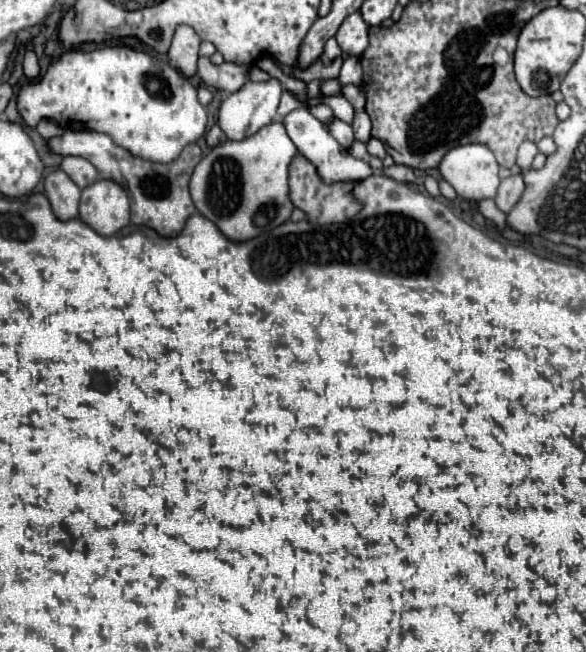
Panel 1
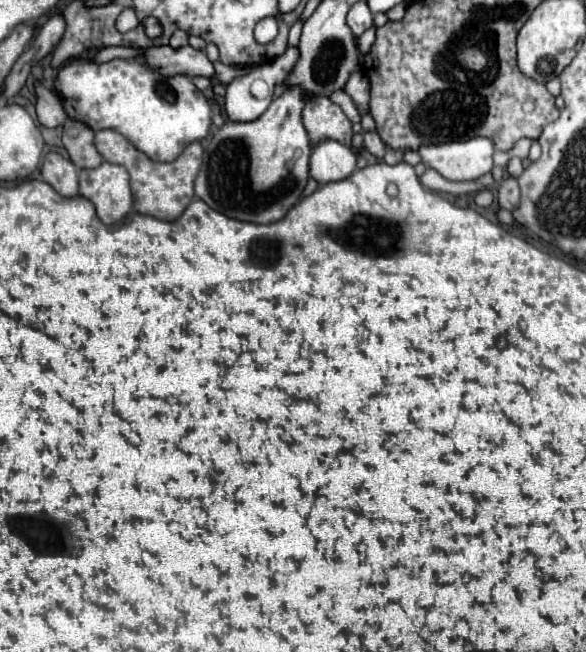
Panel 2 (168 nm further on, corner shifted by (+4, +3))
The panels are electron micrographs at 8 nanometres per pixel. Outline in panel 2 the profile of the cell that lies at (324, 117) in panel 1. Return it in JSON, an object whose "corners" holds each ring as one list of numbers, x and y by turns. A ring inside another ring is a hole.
{"corners":[[329,97,309,99,305,105,305,129,309,131,311,145,319,145,327,139,339,141,341,145,351,147,353,139,353,125,347,115,335,105]]}

